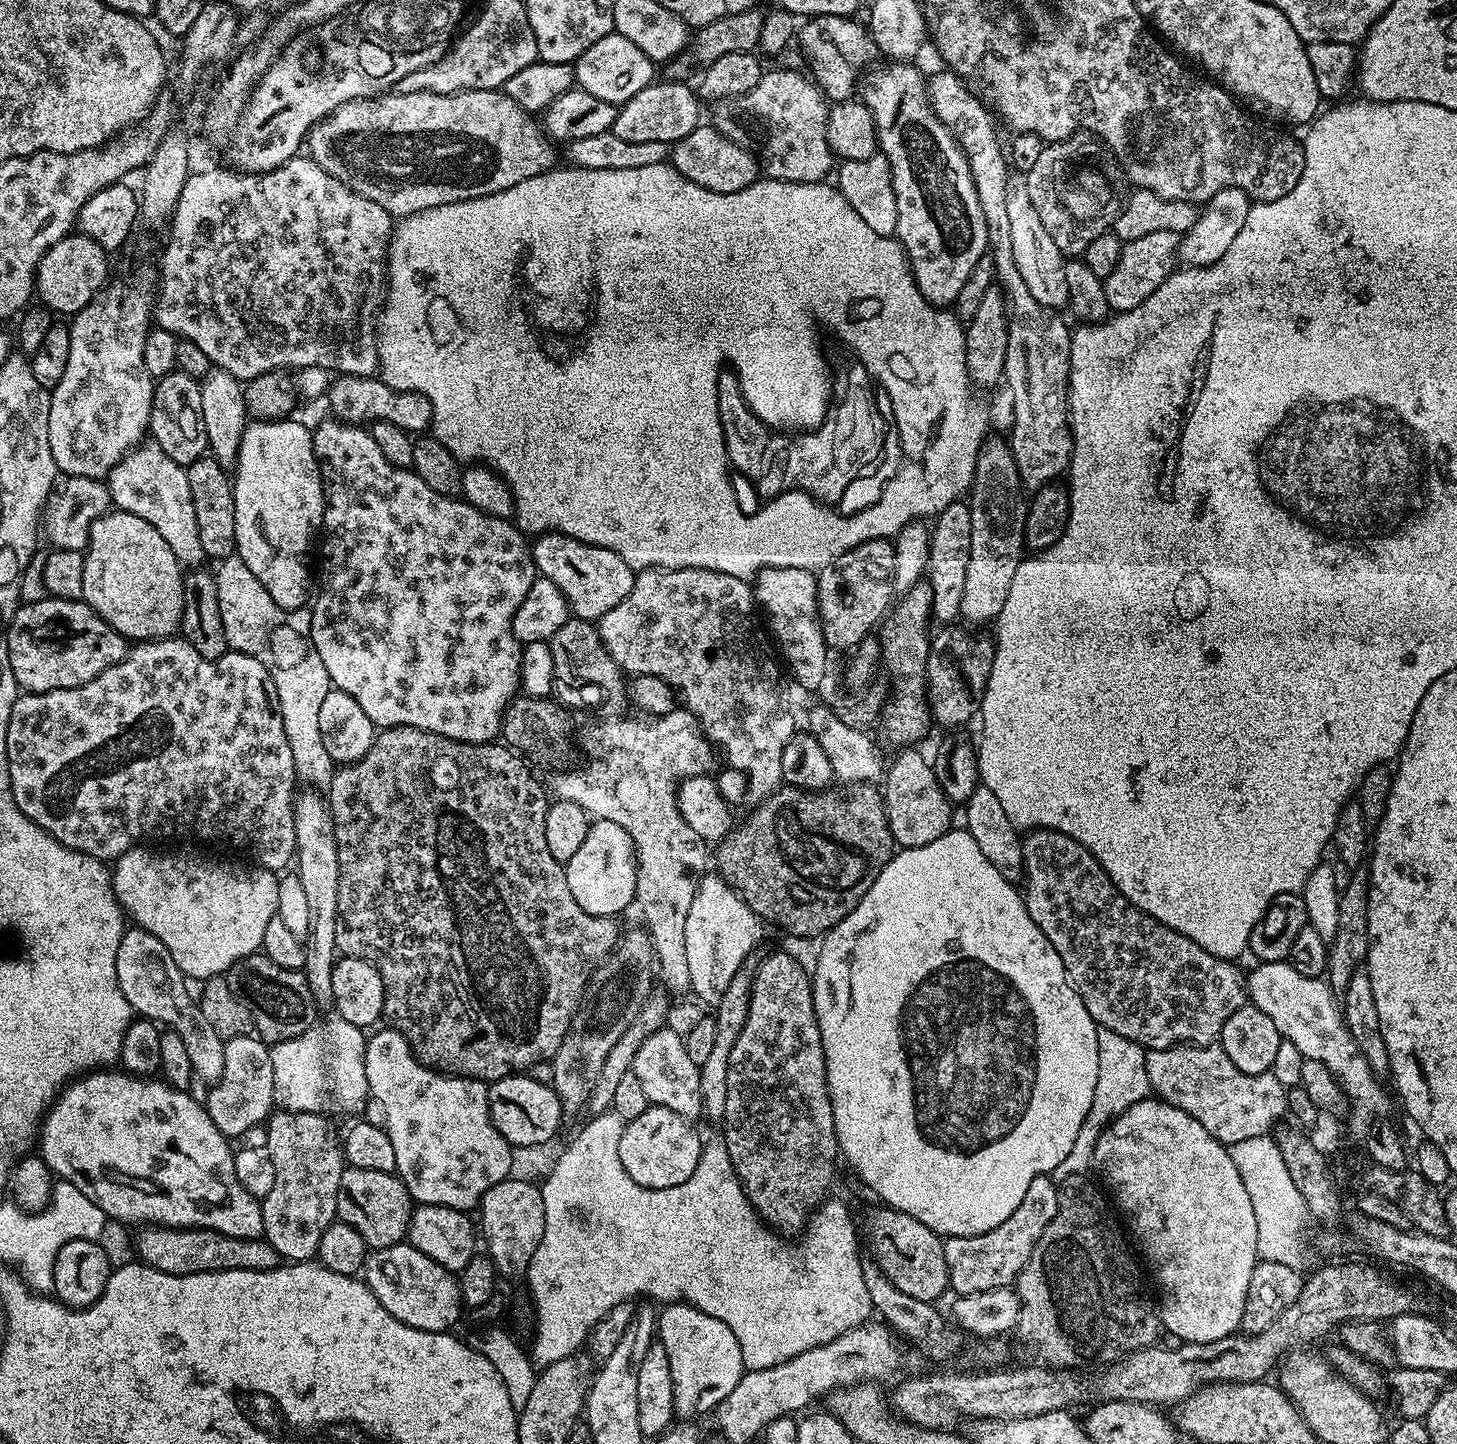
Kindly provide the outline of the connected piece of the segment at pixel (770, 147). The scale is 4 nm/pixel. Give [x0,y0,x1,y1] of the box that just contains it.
[735,71,834,184]

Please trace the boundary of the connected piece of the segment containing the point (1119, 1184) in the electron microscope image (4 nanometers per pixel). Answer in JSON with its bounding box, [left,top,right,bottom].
[1092,1098,1258,1344]

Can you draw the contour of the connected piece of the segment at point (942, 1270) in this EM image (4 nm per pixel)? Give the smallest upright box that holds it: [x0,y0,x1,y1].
[868,1206,949,1302]

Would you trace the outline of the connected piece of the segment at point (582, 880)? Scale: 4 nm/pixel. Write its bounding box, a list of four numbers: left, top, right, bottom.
[564,819,636,917]

